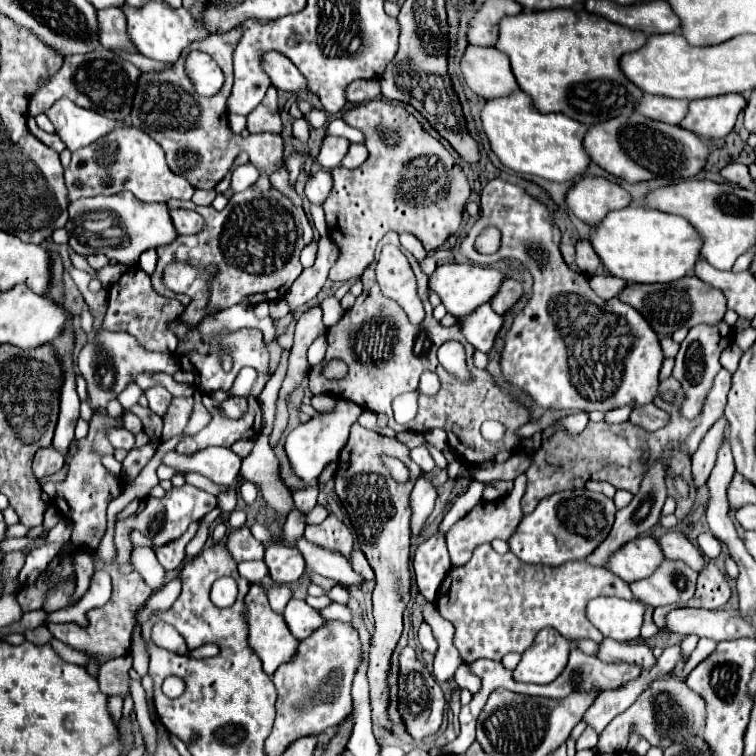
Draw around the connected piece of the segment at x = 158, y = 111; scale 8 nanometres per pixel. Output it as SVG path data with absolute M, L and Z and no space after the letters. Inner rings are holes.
M235 27L227 33L215 33L211 35L209 39L203 39L203 43L193 43L189 45L181 59L175 63L175 65L169 65L167 71L161 71L161 73L143 73L141 79L139 79L139 85L137 85L137 95L133 99L133 111L131 111L131 125L137 127L137 129L143 129L151 139L155 139L163 151L165 151L165 159L167 159L167 165L169 169L175 173L175 175L185 175L187 181L195 187L195 189L215 189L215 185L229 173L235 157L241 153L241 151L247 151L249 155L249 163L253 163L261 175L271 175L279 169L281 161L283 161L283 139L281 135L275 135L275 133L259 133L250 134L247 137L241 135L235 135L227 123L227 97L231 93L231 83L233 83L233 51L235 51L235 45L239 43L243 35L243 27ZM197 49L197 51L203 51L207 55L211 55L215 59L215 63L223 69L225 73L225 85L221 87L219 93L215 93L213 97L201 97L193 83L189 81L187 73L185 73L185 59L187 55Z

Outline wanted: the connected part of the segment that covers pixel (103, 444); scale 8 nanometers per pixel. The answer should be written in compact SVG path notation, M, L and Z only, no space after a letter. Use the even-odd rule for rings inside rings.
M106 412L105 415L93 414L89 422L89 435L79 441L79 453L71 459L67 479L60 483L45 483L43 491L53 497L51 503L61 511L61 515L71 521L71 543L83 549L97 549L103 535L105 535L105 525L107 525L107 505L109 505L109 492L111 498L118 497L122 492L117 477L109 473L101 458L106 454L114 454L115 448L107 439L107 429L111 427L123 427L122 417L111 418Z

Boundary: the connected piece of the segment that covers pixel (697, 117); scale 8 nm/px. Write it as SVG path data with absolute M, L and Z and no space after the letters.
M721 95L713 99L697 99L689 105L689 115L681 127L699 137L725 137L733 131L737 115L745 109L743 95Z

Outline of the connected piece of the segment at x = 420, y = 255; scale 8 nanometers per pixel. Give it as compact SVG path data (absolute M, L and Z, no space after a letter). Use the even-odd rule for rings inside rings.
M403 233L403 235L399 235L401 237L401 245L421 263L423 259L425 259L425 255L427 255L427 251L423 249L423 245L421 245L421 241L415 237L415 235L409 235L409 233Z

